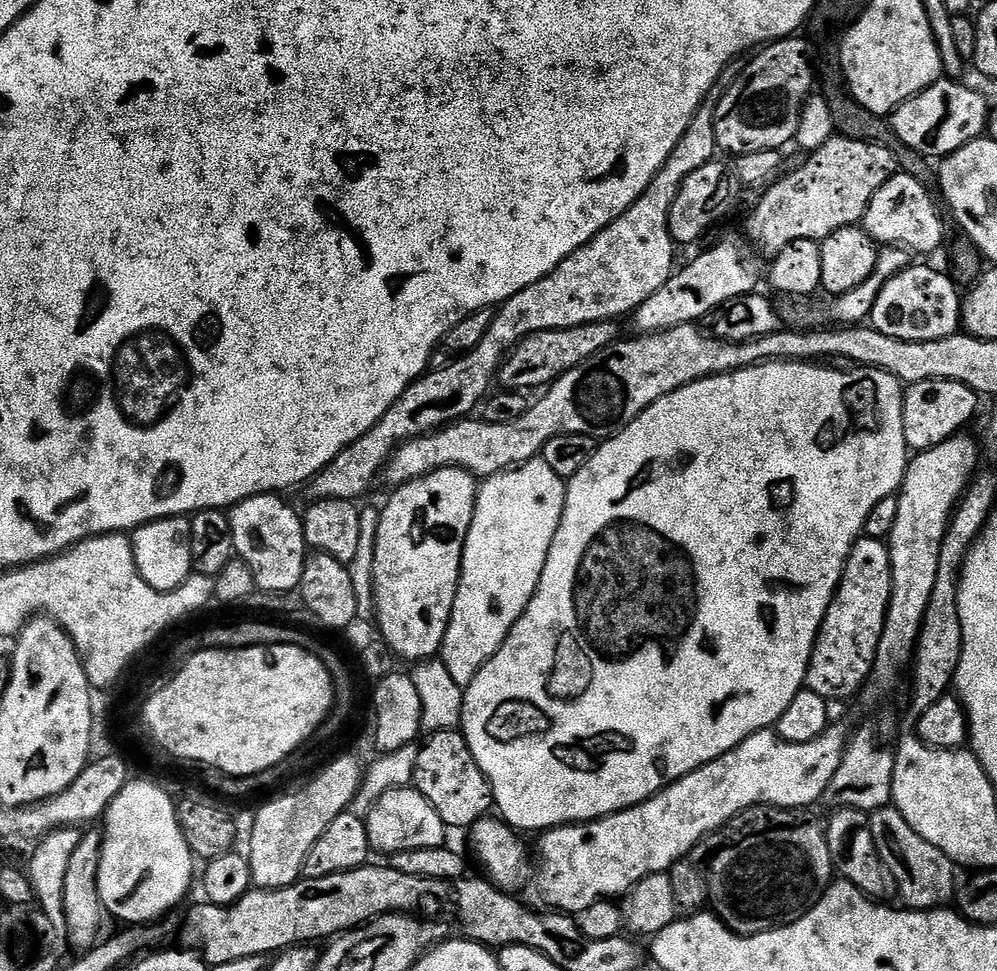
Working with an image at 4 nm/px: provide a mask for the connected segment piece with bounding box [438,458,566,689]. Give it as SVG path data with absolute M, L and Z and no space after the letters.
M543 458L517 464L507 472L487 477L479 485L476 513L464 543L460 585L454 598L454 610L450 614L446 638L438 653L438 659L445 664L447 673L460 688L468 688L478 670L482 670L485 662L506 642L514 622L522 618L532 595L536 593L546 558L550 554L550 546L554 542L554 534L562 522L565 491L566 481L554 474L554 470L550 470Z

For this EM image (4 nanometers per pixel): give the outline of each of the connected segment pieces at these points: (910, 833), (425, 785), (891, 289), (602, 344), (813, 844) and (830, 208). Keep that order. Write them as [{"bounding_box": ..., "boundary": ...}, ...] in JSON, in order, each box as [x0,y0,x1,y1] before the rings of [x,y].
[{"bounding_box":[868,806,958,910],"boundary":[[[895,806],[879,808],[868,817],[868,829],[872,831],[874,846],[884,863],[884,871],[896,883],[896,892],[912,910],[940,910],[953,903],[958,891],[957,865],[952,863],[938,846],[930,846],[902,818]]]},{"bounding_box":[411,732,493,829],"boundary":[[[433,732],[427,739],[425,744],[421,743],[418,747],[411,783],[420,791],[422,798],[426,798],[426,802],[438,810],[438,818],[442,818],[445,829],[471,829],[472,825],[493,811],[490,782],[486,774],[482,774],[478,762],[474,762],[474,754],[470,754],[470,746],[463,732]]]},{"bounding_box":[870,267,962,342],"boundary":[[[916,267],[902,270],[876,293],[870,317],[871,327],[877,328],[882,334],[890,334],[890,338],[906,342],[934,342],[938,338],[957,335],[962,328],[962,296],[956,293],[956,281],[947,271]]]},{"bounding_box":[498,320,621,390],"boundary":[[[603,320],[573,328],[555,328],[549,332],[536,332],[526,337],[504,357],[498,373],[499,387],[504,390],[529,390],[528,388],[540,387],[543,389],[554,383],[562,374],[574,370],[574,366],[586,362],[586,358],[616,343],[621,335],[620,326],[619,323],[611,320]]]},{"bounding_box":[690,806,834,936],"boundary":[[[757,806],[748,808],[745,812],[739,812],[734,819],[729,820],[722,828],[716,829],[714,832],[708,833],[690,853],[690,859],[700,872],[706,878],[706,886],[708,887],[708,904],[711,911],[720,917],[720,921],[732,931],[737,932],[739,936],[757,936],[763,932],[768,932],[772,928],[785,928],[794,922],[798,922],[805,914],[809,912],[813,906],[818,903],[824,896],[824,891],[834,880],[834,869],[832,866],[832,855],[830,854],[830,846],[826,842],[824,833],[825,825],[816,821],[816,816],[812,810],[803,808],[774,808],[771,806]]]},{"bounding_box":[748,134,898,258],"boundary":[[[839,134],[832,135],[807,159],[801,168],[796,168],[793,172],[785,171],[779,179],[769,183],[763,189],[764,197],[757,202],[756,209],[748,216],[748,240],[765,258],[777,256],[779,252],[786,250],[786,246],[790,246],[790,242],[798,242],[798,238],[822,242],[838,230],[857,227],[863,221],[868,203],[872,201],[874,194],[878,194],[881,186],[898,171],[894,154],[890,154],[886,146],[858,142]]]}]

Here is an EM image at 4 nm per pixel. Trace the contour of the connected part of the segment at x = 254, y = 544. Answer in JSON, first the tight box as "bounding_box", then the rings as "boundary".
{"bounding_box":[228,494,310,593],"boundary":[[[280,494],[252,496],[231,509],[228,521],[234,534],[236,556],[254,574],[257,589],[278,593],[299,589],[304,562],[310,549],[304,537],[301,513],[295,512]]]}

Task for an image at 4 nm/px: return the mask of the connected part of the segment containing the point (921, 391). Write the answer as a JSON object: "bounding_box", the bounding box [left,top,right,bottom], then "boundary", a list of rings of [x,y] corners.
{"bounding_box":[902,380,981,453],"boundary":[[[927,380],[904,388],[902,426],[913,453],[925,452],[957,435],[972,420],[981,397],[970,386],[949,380]]]}

